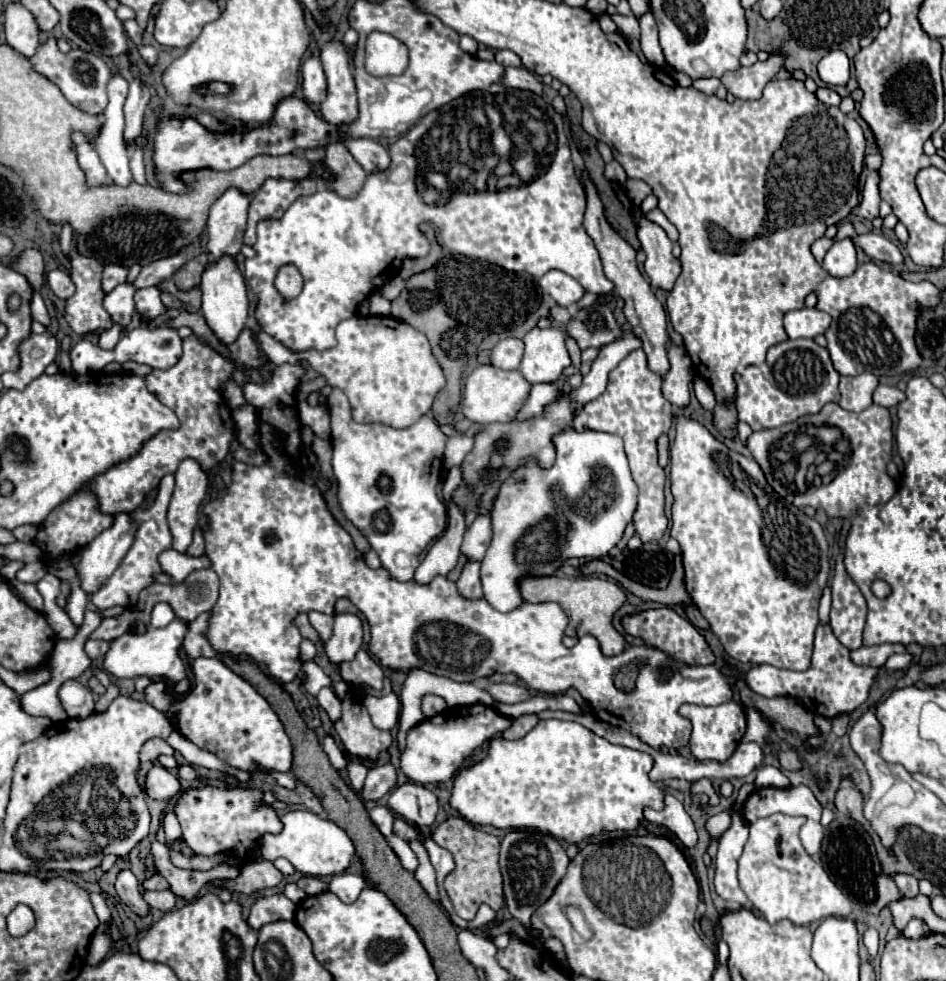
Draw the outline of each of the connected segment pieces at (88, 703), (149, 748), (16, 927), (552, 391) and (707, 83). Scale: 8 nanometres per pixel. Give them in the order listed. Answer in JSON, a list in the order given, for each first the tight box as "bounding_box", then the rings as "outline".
[{"bounding_box":[58,679,94,719],"outline":[[[70,679],[64,681],[58,689],[58,697],[62,701],[62,707],[66,709],[68,717],[76,719],[76,717],[88,717],[94,713],[94,697],[92,691],[84,685],[80,685],[78,681]]]},{"bounding_box":[140,739,174,761],"outline":[[[148,739],[140,751],[140,761],[156,761],[158,755],[172,755],[174,749],[164,739]]]},{"bounding_box":[7,904,34,937],"outline":[[[18,904],[7,917],[7,929],[13,937],[25,935],[34,925],[34,913],[24,904]]]},{"bounding_box":[516,383,560,419],"outline":[[[536,383],[536,385],[532,385],[532,391],[530,391],[524,407],[518,411],[516,419],[532,419],[536,415],[542,415],[544,407],[556,403],[556,399],[560,399],[558,383]]]},{"bounding_box":[692,79,720,95],"outline":[[[696,79],[692,85],[694,85],[698,91],[706,93],[706,95],[714,95],[716,89],[718,89],[718,85],[720,85],[720,79]]]}]

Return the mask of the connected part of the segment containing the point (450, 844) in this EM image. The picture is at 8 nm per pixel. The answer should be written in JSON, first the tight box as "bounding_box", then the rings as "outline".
{"bounding_box":[394,815,504,921],"outline":[[[454,815],[454,817],[448,817],[446,821],[442,821],[440,825],[436,825],[428,835],[424,835],[420,829],[416,829],[414,825],[406,823],[404,819],[396,817],[394,821],[394,833],[398,837],[402,837],[404,841],[422,841],[424,839],[432,839],[436,841],[440,847],[448,849],[452,855],[454,855],[454,861],[456,861],[456,869],[452,871],[452,875],[446,877],[444,881],[444,887],[446,887],[446,893],[454,905],[454,911],[466,919],[466,921],[472,921],[478,907],[482,903],[490,905],[494,911],[498,911],[502,905],[504,905],[504,897],[502,897],[502,875],[500,875],[500,867],[498,867],[498,851],[500,851],[500,841],[498,837],[482,831],[482,829],[476,829],[474,825],[470,825],[466,819]]]}

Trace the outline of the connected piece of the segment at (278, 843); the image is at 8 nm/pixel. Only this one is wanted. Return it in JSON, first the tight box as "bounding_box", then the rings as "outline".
{"bounding_box":[260,811,354,877],"outline":[[[290,811],[282,817],[282,823],[284,829],[278,835],[268,833],[262,837],[260,851],[264,859],[274,861],[278,857],[284,857],[296,867],[296,871],[312,877],[328,877],[346,871],[354,855],[354,845],[350,837],[336,823],[328,819],[320,819],[310,811]]]}

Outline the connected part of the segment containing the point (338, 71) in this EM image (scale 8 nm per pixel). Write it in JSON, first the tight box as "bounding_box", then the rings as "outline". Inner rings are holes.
{"bounding_box":[320,43,358,125],"outline":[[[326,43],[320,51],[320,59],[324,65],[324,73],[328,79],[328,97],[320,105],[322,117],[332,123],[332,125],[350,125],[358,119],[358,101],[356,101],[356,87],[354,87],[354,77],[348,69],[348,53],[342,43]]]}

